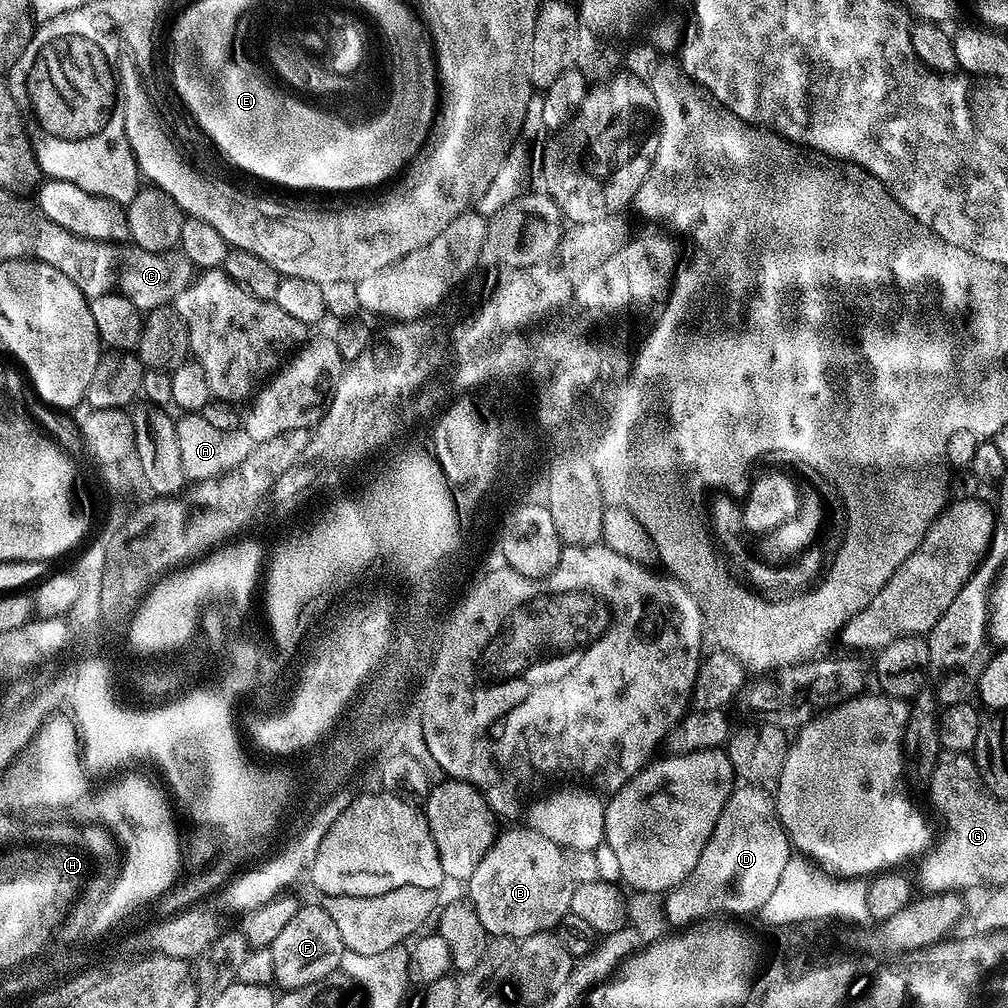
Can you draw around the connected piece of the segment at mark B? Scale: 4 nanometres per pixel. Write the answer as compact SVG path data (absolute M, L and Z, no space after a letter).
M521 826L509 832L501 831L490 850L478 862L474 874L466 882L466 899L478 914L478 922L488 931L489 937L508 936L511 940L521 941L539 932L552 932L569 912L573 883L568 879L568 860L565 849L559 848L550 838L542 838L532 828Z

